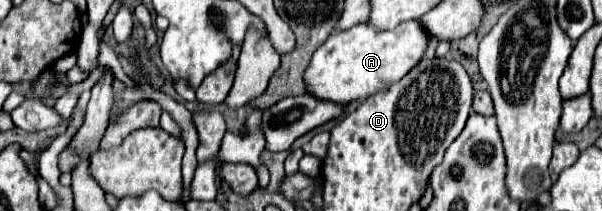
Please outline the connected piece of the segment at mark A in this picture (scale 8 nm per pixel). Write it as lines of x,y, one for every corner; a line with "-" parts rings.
421,20
403,22
395,30
373,30
369,22
363,22
349,30
333,32
311,58
305,72
307,92
317,98
349,104
357,98
367,98
379,90
387,90
389,84
399,82
423,60
429,42
429,32
421,26

